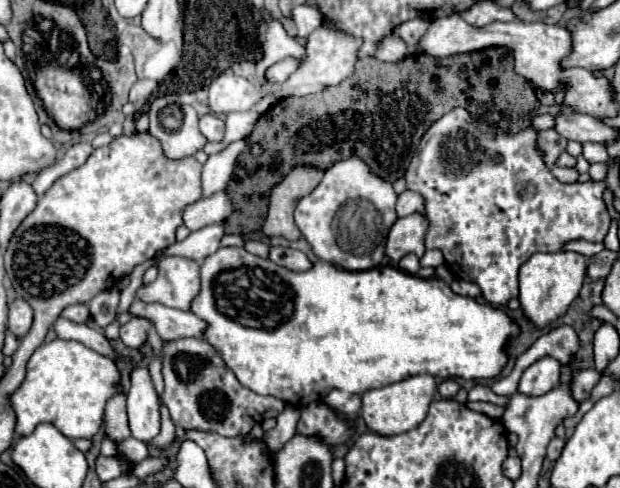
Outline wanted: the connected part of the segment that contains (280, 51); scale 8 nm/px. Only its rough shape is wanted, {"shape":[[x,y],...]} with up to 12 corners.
{"shape":[[278,21],[260,25],[264,57],[256,79],[284,57],[306,57],[304,47],[286,35]]}

